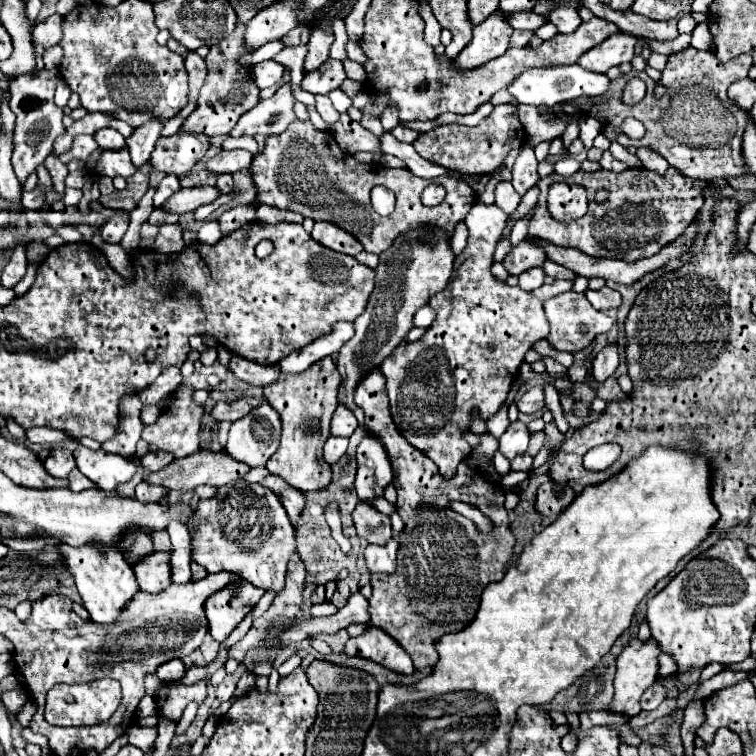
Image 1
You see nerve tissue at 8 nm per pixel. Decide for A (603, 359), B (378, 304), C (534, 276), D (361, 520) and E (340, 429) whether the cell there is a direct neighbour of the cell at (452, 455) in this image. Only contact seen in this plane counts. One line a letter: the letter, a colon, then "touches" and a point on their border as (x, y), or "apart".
A: apart
B: touches (447, 284)
C: touches (529, 290)
D: apart
E: apart

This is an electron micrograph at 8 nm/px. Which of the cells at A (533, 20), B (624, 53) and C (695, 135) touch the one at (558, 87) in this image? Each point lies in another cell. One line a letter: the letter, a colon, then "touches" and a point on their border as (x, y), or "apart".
A: apart
B: touches (589, 69)
C: touches (591, 96)

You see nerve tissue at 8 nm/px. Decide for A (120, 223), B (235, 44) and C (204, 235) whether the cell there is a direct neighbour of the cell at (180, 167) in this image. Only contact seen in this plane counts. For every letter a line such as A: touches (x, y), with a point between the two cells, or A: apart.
A: apart
B: touches (194, 134)
C: apart

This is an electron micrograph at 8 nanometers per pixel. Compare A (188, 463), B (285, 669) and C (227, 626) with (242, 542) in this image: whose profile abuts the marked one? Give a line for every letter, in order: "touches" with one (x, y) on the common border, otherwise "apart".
A: touches (230, 483)
B: apart
C: touches (253, 585)

